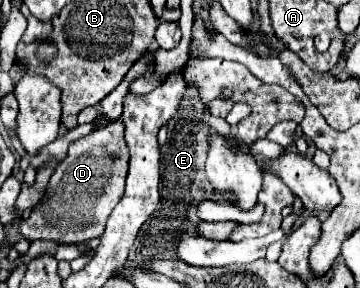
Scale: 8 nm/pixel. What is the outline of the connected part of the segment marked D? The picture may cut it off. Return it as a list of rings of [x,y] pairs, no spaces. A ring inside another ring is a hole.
[[[114,120],[70,144],[68,156],[60,162],[48,182],[44,200],[40,200],[40,204],[32,208],[28,220],[22,220],[20,224],[20,232],[26,238],[68,244],[102,236],[106,220],[124,192],[128,150],[122,132],[122,120]]]

